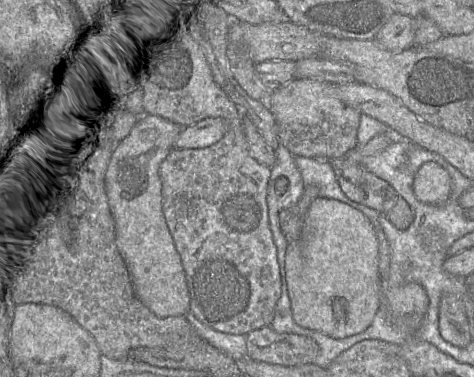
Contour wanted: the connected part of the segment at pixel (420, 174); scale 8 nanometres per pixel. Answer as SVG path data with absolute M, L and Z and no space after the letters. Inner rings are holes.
M426 162L415 173L413 192L417 200L422 203L442 205L450 196L450 176L439 164Z

